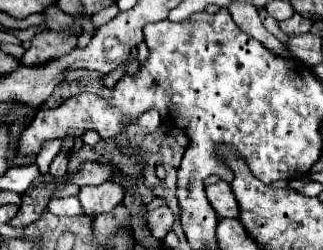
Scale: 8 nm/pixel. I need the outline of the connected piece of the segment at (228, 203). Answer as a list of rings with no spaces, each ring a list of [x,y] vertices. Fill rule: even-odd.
[[[219,181],[215,185],[209,185],[205,189],[207,193],[207,199],[211,203],[211,207],[223,215],[223,217],[231,217],[231,219],[239,219],[239,203],[235,199],[235,193],[231,189],[229,183],[225,181]]]

